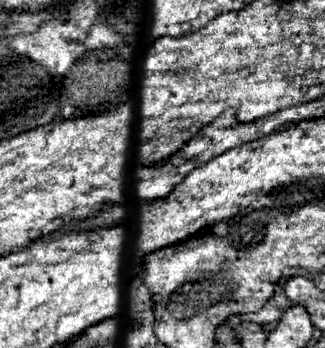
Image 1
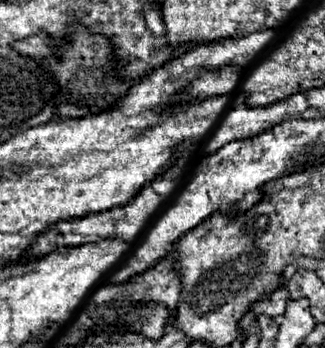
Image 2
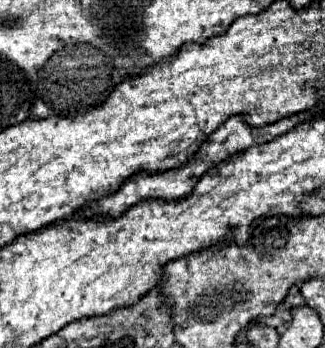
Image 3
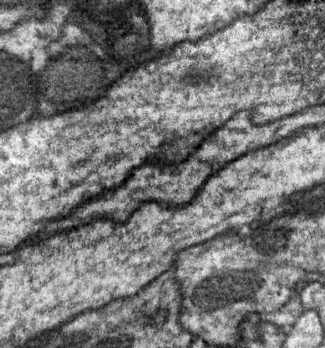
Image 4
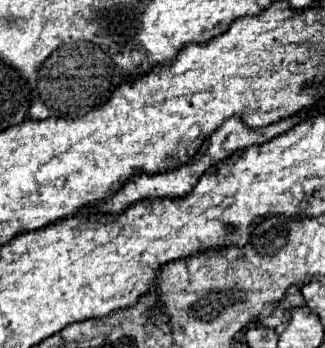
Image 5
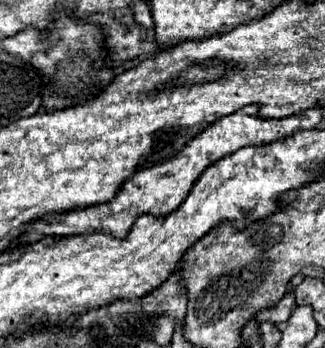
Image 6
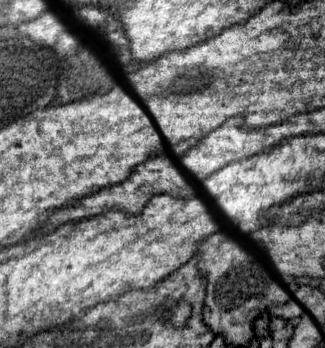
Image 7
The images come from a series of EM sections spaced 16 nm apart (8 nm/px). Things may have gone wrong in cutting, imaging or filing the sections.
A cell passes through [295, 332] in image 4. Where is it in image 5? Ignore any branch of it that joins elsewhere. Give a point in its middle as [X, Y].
[305, 332]

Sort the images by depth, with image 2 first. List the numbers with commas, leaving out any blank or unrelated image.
2, 6, 7, 4, 1, 3, 5

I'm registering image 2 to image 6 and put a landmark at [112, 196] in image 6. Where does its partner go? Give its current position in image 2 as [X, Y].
[129, 200]

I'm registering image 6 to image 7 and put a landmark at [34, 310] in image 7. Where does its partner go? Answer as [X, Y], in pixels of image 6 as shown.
[21, 314]

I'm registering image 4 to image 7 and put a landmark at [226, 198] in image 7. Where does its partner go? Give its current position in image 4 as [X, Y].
[246, 186]

